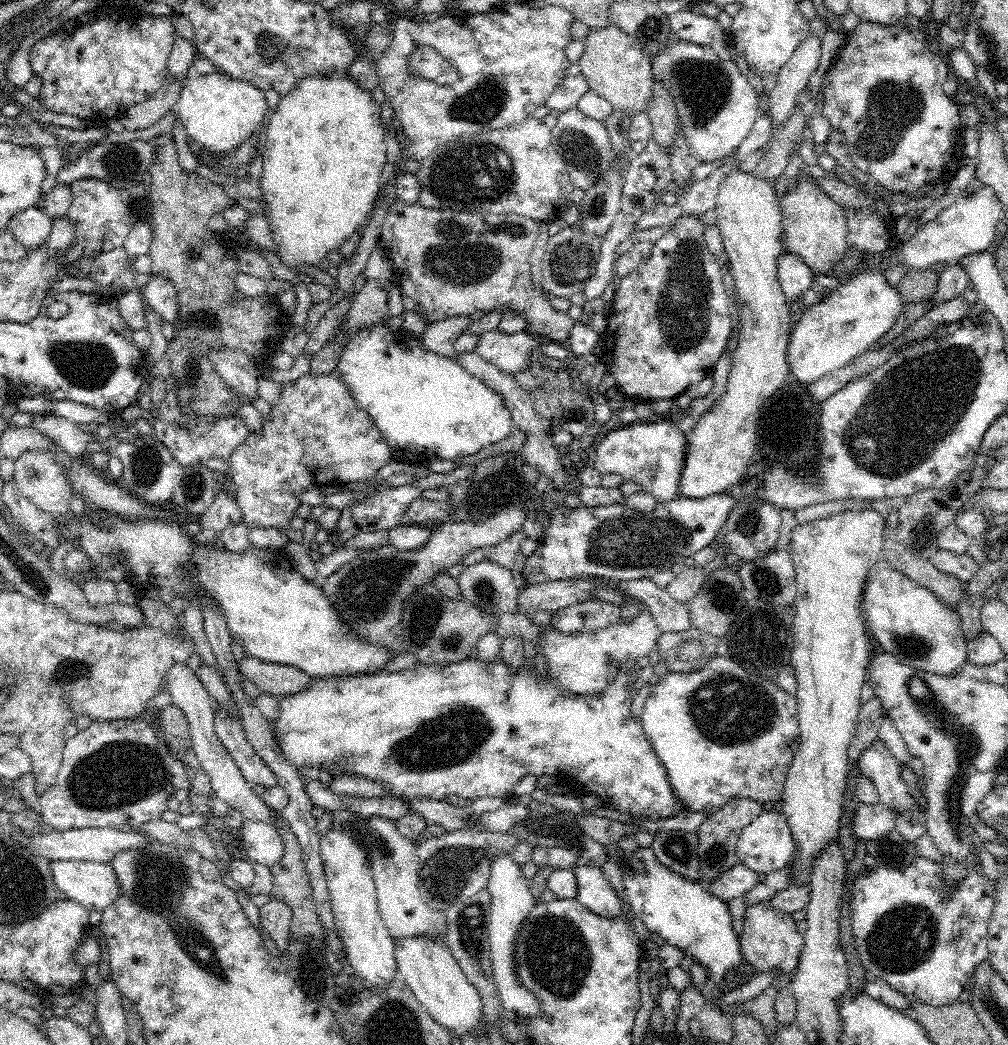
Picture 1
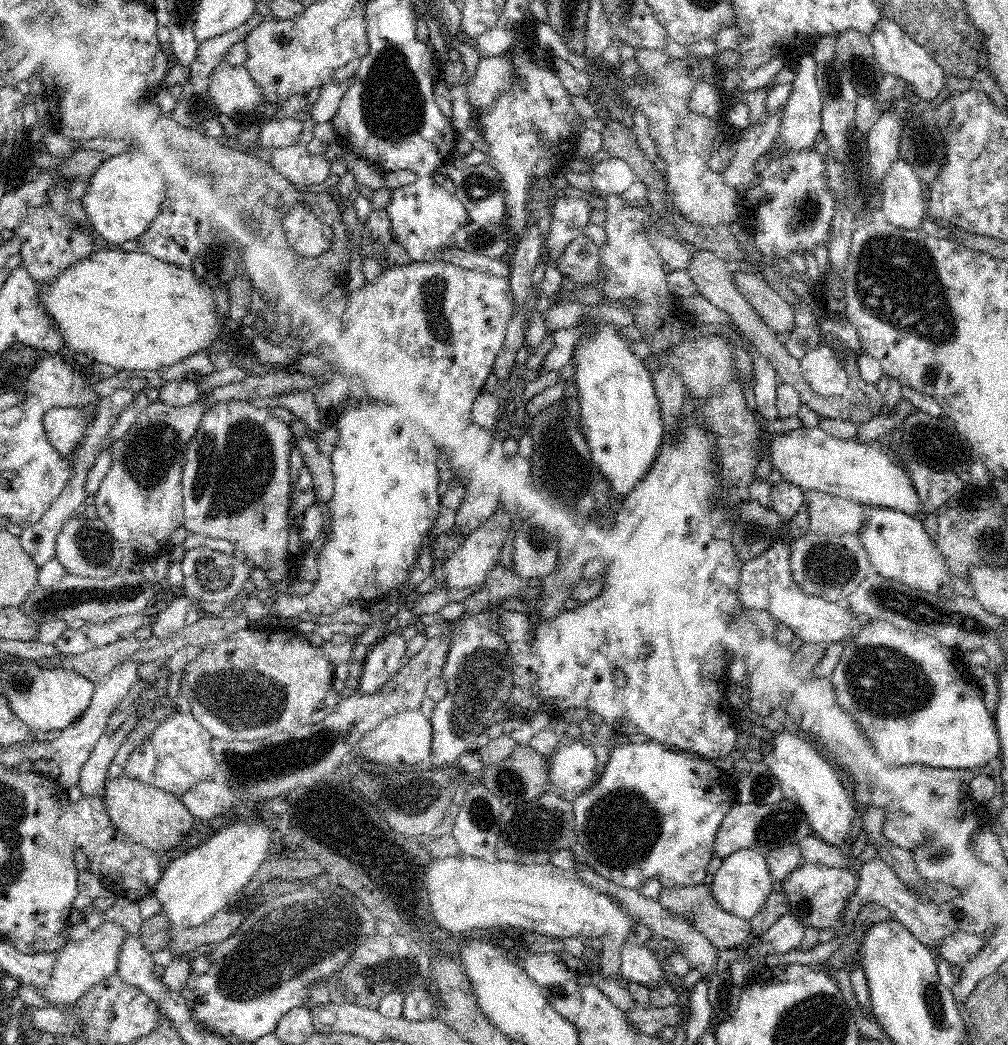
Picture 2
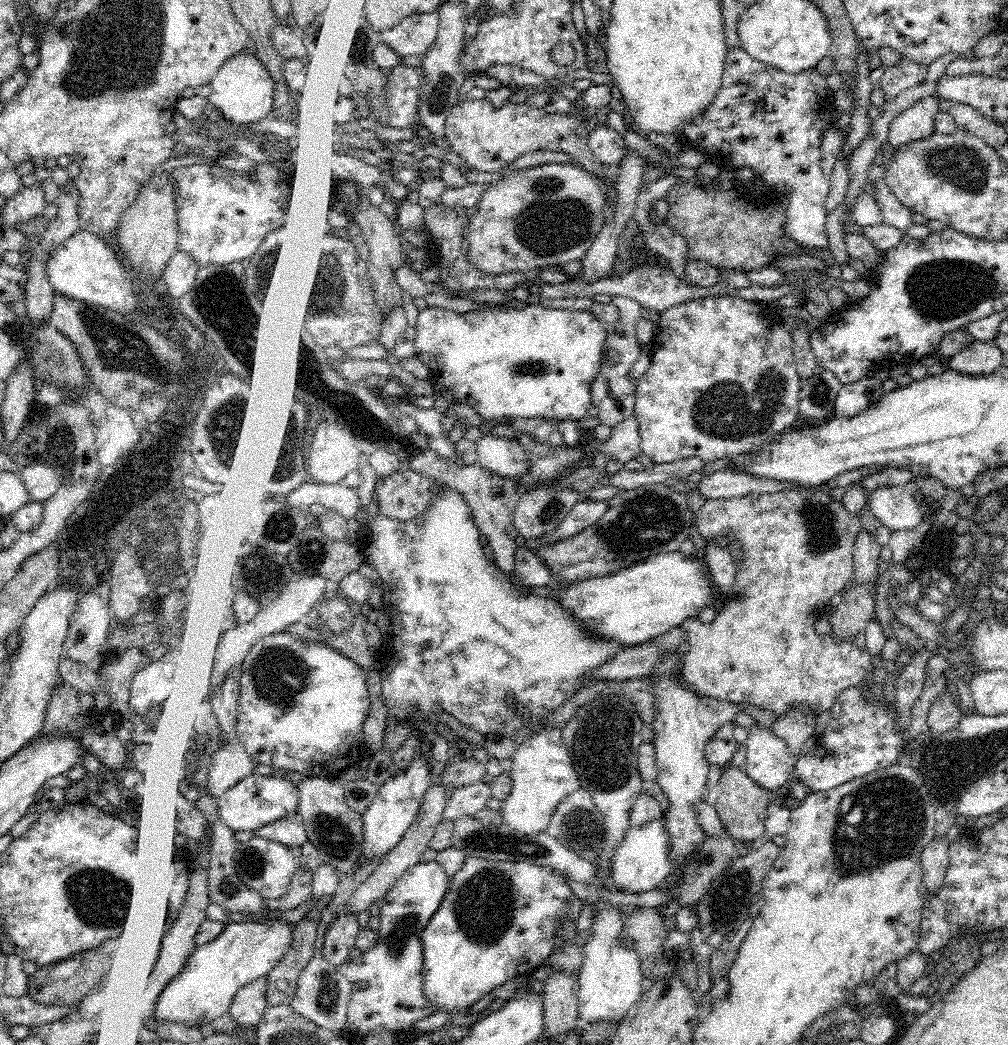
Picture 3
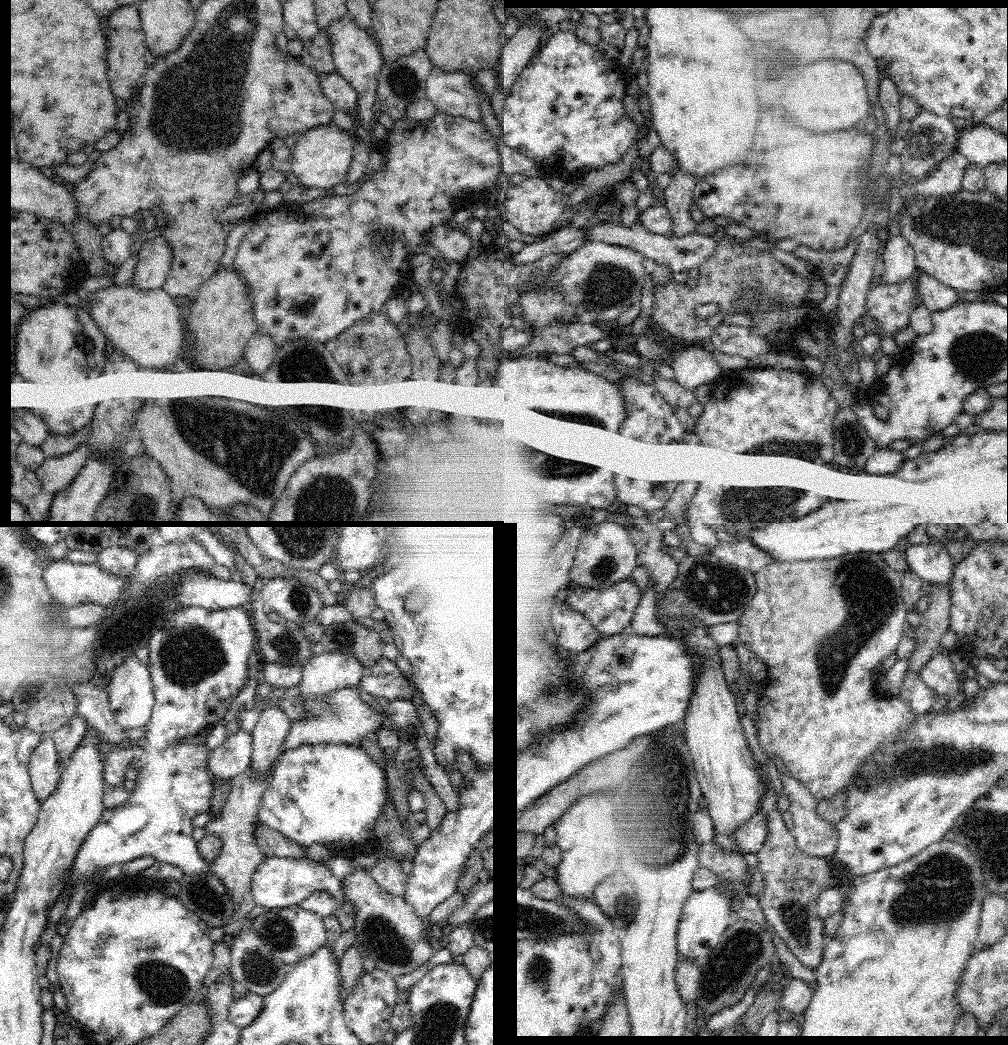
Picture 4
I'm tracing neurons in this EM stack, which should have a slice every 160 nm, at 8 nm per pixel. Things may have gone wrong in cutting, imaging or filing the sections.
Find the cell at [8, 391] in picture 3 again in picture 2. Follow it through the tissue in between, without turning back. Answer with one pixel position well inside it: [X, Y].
[434, 1036]

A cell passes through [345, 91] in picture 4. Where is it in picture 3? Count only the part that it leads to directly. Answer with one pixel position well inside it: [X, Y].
[289, 43]

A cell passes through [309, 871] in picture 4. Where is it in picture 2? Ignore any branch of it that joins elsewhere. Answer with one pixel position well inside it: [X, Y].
[742, 885]

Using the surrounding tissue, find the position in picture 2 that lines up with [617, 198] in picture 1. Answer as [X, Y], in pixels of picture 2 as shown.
[146, 608]

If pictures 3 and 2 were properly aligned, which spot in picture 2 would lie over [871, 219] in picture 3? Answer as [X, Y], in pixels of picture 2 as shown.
[301, 149]

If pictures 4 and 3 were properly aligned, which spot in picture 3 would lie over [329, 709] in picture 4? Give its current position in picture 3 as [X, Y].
[303, 617]

